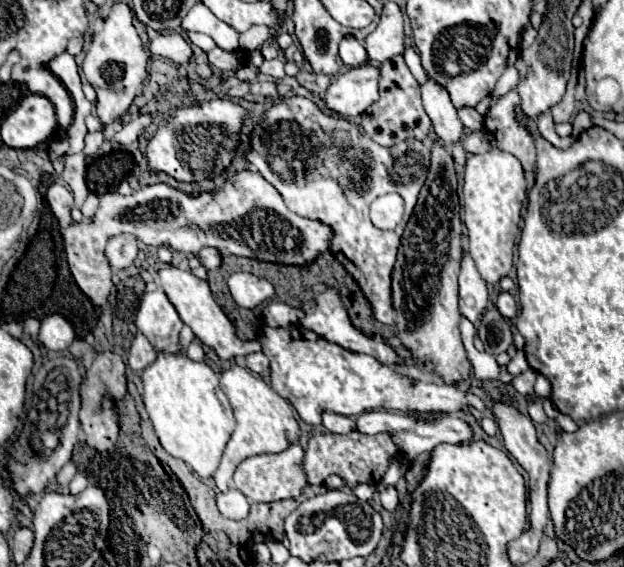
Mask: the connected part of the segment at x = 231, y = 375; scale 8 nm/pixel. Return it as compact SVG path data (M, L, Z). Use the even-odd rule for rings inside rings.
M232 365L230 369L226 369L220 375L220 389L226 393L226 397L234 409L236 431L232 433L232 437L224 449L222 461L212 477L214 477L218 489L228 489L238 463L242 463L244 459L248 459L252 455L284 451L290 443L298 441L300 429L294 419L292 405L286 399L282 399L272 387L268 387L260 375L252 375L252 371Z

